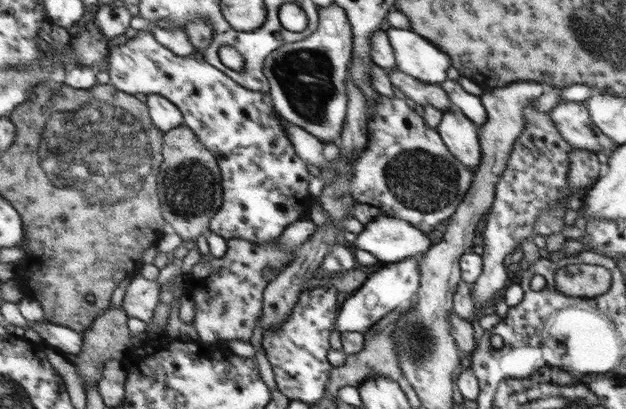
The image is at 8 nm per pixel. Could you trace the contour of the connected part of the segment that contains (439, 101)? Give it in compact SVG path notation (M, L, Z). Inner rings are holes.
M398 69L388 72L388 76L393 86L420 106L434 106L442 112L453 107L448 94L438 83L422 82Z

